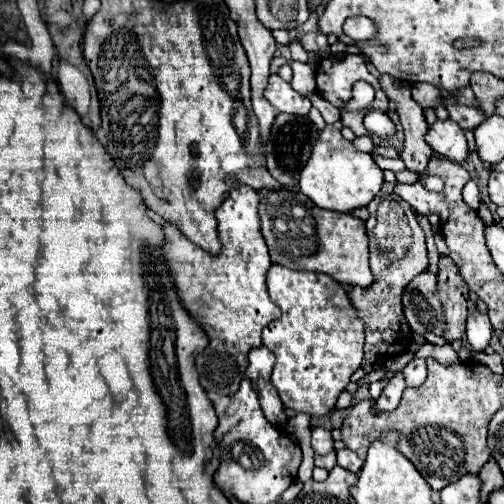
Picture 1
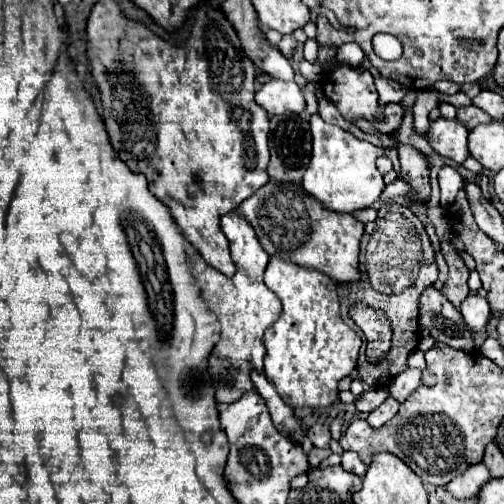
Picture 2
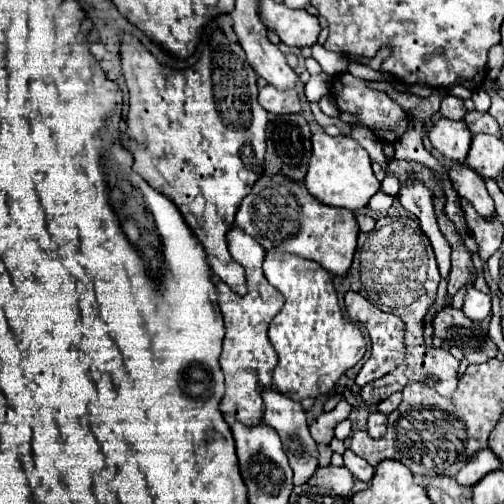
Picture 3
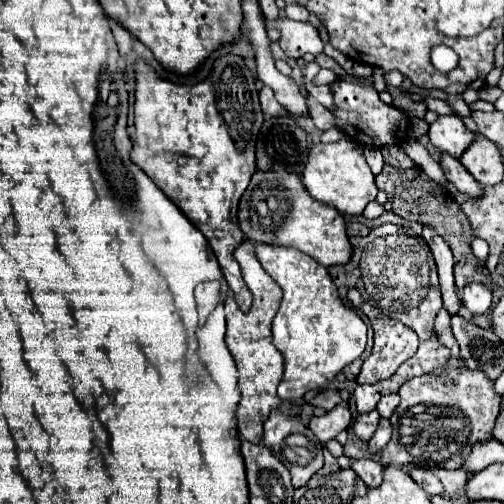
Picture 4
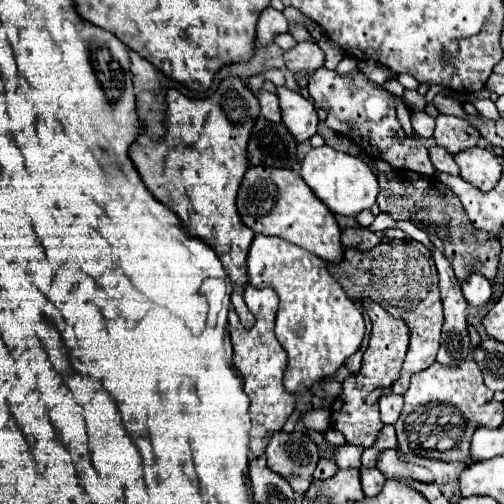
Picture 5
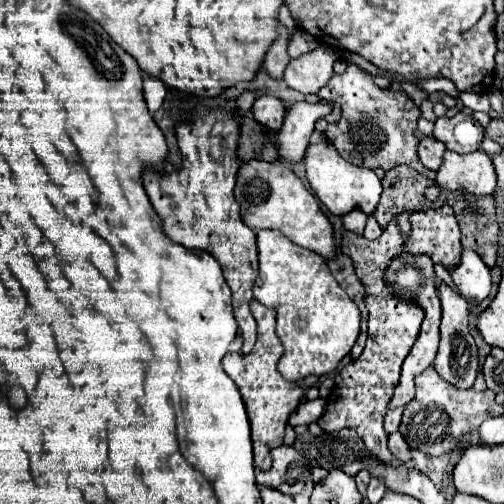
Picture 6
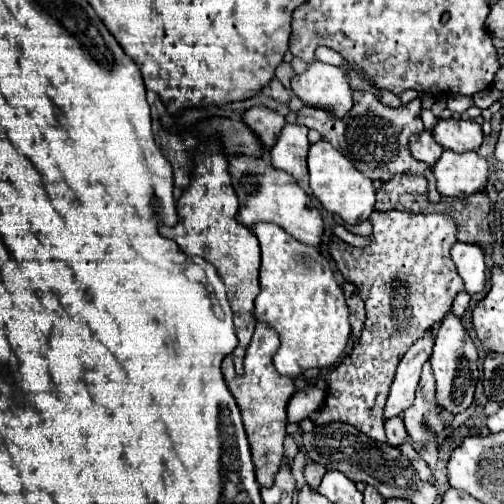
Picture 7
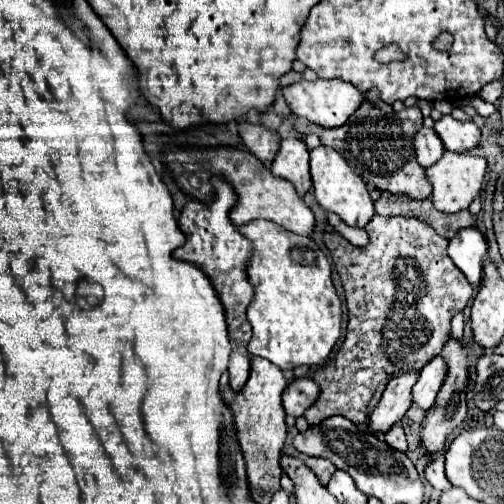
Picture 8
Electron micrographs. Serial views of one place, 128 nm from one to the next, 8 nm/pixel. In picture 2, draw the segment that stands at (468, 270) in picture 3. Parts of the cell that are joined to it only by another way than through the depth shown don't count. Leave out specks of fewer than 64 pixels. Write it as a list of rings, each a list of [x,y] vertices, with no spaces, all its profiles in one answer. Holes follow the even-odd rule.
[[[442,240],[442,254],[446,258],[446,264],[450,268],[450,274],[448,274],[448,280],[442,288],[442,294],[456,306],[460,308],[462,300],[470,294],[468,290],[468,268],[460,256],[460,252],[448,242],[448,240]]]

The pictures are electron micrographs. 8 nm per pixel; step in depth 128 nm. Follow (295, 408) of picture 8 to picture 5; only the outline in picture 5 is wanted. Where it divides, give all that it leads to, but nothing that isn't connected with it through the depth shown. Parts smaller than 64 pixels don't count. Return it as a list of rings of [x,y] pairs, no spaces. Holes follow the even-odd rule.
[[[312,408],[302,416],[302,422],[306,428],[314,428],[318,432],[324,432],[330,428],[330,412],[326,408]]]

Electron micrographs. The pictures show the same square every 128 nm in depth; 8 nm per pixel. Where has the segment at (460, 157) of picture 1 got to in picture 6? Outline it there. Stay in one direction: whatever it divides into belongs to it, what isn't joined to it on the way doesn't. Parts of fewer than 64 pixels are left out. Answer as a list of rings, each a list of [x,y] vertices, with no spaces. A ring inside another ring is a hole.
[[[458,112],[452,118],[442,116],[436,120],[434,138],[444,142],[448,150],[454,150],[458,154],[468,154],[480,148],[484,138],[484,128],[472,116]]]

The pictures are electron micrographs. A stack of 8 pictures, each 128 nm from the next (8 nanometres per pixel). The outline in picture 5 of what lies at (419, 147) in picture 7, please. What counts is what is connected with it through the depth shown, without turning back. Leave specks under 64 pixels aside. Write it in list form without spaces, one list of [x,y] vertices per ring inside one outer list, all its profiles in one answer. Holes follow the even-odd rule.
[[[432,146],[432,148],[428,150],[428,154],[430,154],[430,160],[432,160],[432,164],[434,164],[434,168],[436,168],[438,172],[458,174],[458,166],[456,166],[452,154],[448,154],[444,148],[440,148],[440,146]]]

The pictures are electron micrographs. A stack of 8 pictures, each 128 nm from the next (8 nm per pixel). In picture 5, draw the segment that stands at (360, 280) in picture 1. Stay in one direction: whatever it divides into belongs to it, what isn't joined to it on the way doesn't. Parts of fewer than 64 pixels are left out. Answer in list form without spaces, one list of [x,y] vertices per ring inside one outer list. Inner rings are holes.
[[[250,166],[244,174],[244,180],[236,198],[238,214],[242,222],[258,234],[280,236],[308,252],[320,256],[326,262],[340,262],[344,246],[340,242],[340,228],[334,220],[334,214],[320,204],[308,184],[288,168],[268,168],[268,166]]]

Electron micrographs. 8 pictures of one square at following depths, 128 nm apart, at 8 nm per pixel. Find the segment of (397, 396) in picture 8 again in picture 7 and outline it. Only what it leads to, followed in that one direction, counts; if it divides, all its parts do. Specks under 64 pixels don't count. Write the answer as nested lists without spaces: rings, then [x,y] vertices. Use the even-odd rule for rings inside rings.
[[[430,330],[426,332],[424,338],[420,338],[402,358],[402,362],[398,364],[396,376],[392,380],[392,388],[384,406],[384,418],[394,418],[400,416],[408,406],[412,406],[414,402],[414,392],[418,386],[418,378],[422,372],[424,362],[428,362],[430,354],[432,354],[432,340],[434,340],[434,332]]]

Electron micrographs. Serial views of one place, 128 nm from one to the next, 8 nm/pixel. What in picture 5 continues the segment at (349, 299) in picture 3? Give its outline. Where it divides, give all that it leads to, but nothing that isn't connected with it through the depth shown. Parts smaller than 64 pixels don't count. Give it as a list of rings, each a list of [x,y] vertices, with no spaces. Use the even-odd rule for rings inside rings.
[[[368,300],[368,316],[372,322],[372,332],[370,332],[370,342],[368,342],[368,350],[364,352],[362,358],[362,368],[358,370],[358,374],[350,374],[344,382],[342,382],[342,394],[336,396],[330,412],[332,412],[332,428],[336,428],[338,432],[344,434],[344,438],[350,444],[362,444],[364,448],[374,446],[376,442],[376,434],[382,430],[382,420],[380,420],[380,410],[376,404],[366,404],[366,396],[376,390],[376,388],[384,388],[384,392],[388,394],[392,384],[400,378],[400,368],[408,350],[408,342],[410,342],[410,330],[404,324],[404,320],[394,318],[392,314],[388,314],[380,304]]]

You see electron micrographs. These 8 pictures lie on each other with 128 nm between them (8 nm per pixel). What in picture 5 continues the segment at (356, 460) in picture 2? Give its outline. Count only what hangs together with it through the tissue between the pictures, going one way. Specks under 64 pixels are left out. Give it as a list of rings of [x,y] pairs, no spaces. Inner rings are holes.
[[[370,468],[370,470],[360,470],[362,472],[362,490],[368,498],[372,496],[378,496],[384,482],[386,482],[386,476],[378,470],[378,468]]]

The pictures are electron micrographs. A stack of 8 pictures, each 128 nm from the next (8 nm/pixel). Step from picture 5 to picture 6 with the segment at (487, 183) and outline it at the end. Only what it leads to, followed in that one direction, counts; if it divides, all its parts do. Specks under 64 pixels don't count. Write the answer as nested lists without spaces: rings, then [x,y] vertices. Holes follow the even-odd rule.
[[[446,150],[444,162],[436,174],[438,186],[452,192],[466,190],[476,196],[486,196],[496,188],[496,172],[490,156],[484,150],[470,154],[456,154],[452,150]]]

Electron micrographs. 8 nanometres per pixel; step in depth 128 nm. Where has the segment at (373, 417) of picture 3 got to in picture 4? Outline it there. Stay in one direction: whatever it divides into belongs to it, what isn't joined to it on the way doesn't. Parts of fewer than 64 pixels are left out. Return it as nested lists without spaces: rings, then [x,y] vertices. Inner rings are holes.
[[[382,418],[382,420],[380,420],[380,424],[378,424],[378,428],[376,428],[376,432],[374,432],[374,436],[372,436],[372,438],[370,438],[370,442],[368,442],[368,450],[370,450],[372,454],[380,452],[380,450],[388,444],[390,436],[392,436],[390,422],[388,422],[386,418]]]

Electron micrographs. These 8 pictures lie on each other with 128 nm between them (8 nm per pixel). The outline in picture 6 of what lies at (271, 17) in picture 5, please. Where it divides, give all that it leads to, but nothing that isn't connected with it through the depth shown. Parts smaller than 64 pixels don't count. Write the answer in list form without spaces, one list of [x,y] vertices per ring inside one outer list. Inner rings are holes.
[[[280,26],[280,38],[270,46],[268,54],[266,54],[266,62],[264,62],[264,68],[268,72],[270,78],[282,78],[284,76],[284,68],[288,66],[288,52],[286,52],[286,28]]]

